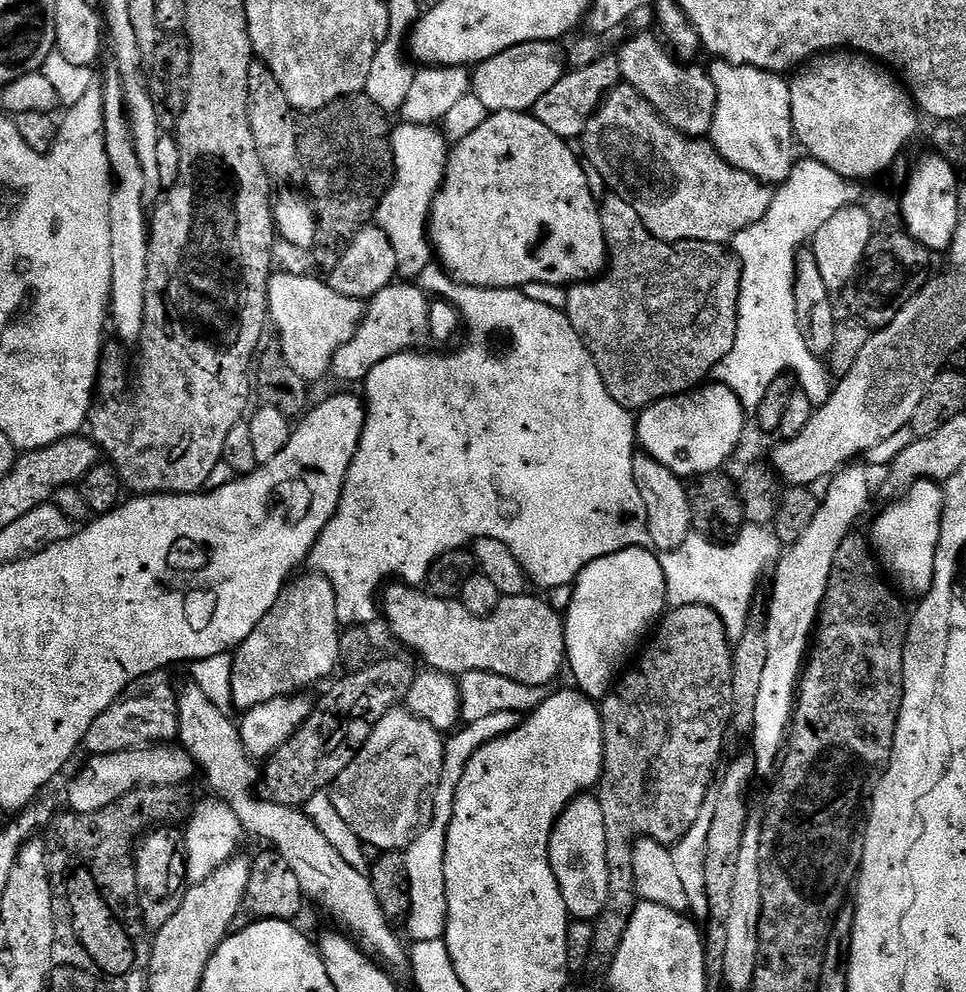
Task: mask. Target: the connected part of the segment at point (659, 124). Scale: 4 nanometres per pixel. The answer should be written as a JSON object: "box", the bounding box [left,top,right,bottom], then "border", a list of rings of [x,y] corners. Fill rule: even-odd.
{"box":[583,82,774,245],"border":[[[623,82],[616,85],[600,107],[586,122],[584,135],[583,159],[590,165],[591,171],[601,176],[609,184],[611,191],[623,196],[642,218],[642,222],[658,237],[676,244],[679,240],[697,240],[711,244],[727,245],[742,230],[754,226],[770,210],[770,202],[774,195],[773,189],[762,183],[758,178],[730,166],[718,154],[712,143],[704,138],[683,136],[663,120],[634,90],[634,86]]]}

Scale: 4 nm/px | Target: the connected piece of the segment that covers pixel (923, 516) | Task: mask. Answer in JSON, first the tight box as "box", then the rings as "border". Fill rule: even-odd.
{"box":[870,480,944,598],"border":[[[917,480],[907,492],[893,500],[896,501],[873,522],[870,543],[883,571],[890,577],[891,583],[905,597],[923,598],[930,594],[935,578],[934,558],[938,554],[938,538],[944,517],[944,490],[935,480]]]}

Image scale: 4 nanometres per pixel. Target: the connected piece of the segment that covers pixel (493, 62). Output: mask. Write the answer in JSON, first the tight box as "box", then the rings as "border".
{"box":[471,40,566,113],"border":[[[550,40],[522,42],[494,54],[494,58],[475,65],[471,73],[471,91],[486,106],[489,113],[528,112],[536,105],[538,98],[558,82],[566,71],[565,49]]]}

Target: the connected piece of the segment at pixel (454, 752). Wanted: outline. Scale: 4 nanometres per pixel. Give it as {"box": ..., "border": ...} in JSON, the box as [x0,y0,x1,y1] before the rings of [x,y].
{"box":[403,712,521,942],"border":[[[518,712],[490,714],[473,724],[464,724],[459,731],[447,737],[444,745],[444,772],[440,776],[440,785],[436,787],[432,820],[403,853],[408,871],[408,885],[410,886],[410,910],[406,921],[409,941],[434,942],[435,940],[443,940],[444,933],[448,931],[444,855],[446,854],[446,834],[448,833],[448,823],[452,817],[456,787],[462,778],[464,767],[468,764],[469,758],[482,746],[489,744],[491,740],[496,740],[499,736],[505,736],[506,733],[515,730],[521,719],[521,713]]]}

